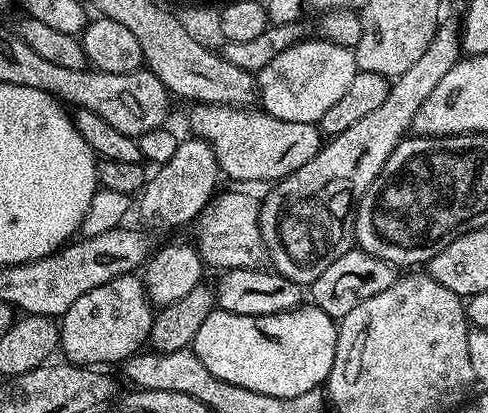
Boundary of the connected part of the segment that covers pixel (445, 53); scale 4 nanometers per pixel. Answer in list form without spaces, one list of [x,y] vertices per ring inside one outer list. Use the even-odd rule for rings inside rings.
[[[443,18],[424,54],[391,82],[384,105],[348,125],[344,133],[325,142],[308,165],[300,165],[296,173],[277,180],[269,188],[271,191],[266,200],[261,200],[258,209],[258,224],[269,262],[277,274],[288,277],[293,283],[309,285],[336,261],[336,257],[351,251],[355,242],[350,220],[352,208],[369,187],[379,182],[388,157],[392,157],[398,144],[413,128],[416,113],[424,101],[428,101],[432,89],[448,74],[448,69],[463,55],[459,20]]]

